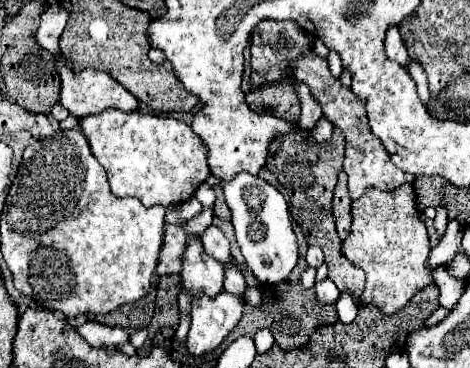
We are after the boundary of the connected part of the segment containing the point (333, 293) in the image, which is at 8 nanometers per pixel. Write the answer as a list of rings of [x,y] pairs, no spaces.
[[[329,277],[317,283],[315,291],[317,299],[323,304],[335,303],[340,295],[340,291]]]

